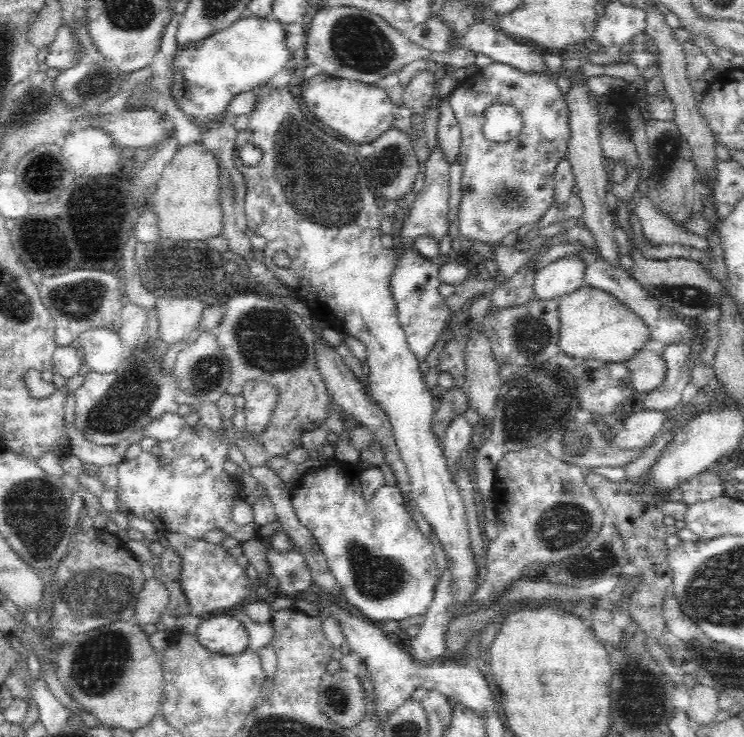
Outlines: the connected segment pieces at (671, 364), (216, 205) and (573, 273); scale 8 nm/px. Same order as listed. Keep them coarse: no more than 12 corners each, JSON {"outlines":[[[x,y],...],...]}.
{"outlines":[[[690,342],[664,344],[664,382],[643,409],[668,411],[691,380]],[[181,146],[153,194],[164,243],[224,234],[220,163]],[[569,255],[535,273],[533,299],[572,294],[583,286],[580,259]]]}

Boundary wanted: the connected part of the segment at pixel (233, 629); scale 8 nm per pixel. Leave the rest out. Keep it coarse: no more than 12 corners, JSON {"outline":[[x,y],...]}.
{"outline":[[231,614],[199,624],[204,650],[238,655],[249,646],[244,625]]}

